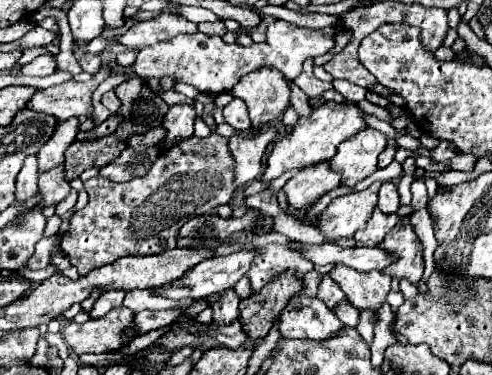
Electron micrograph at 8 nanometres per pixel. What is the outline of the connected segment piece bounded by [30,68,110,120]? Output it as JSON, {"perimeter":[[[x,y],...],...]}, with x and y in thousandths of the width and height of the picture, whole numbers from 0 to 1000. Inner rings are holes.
{"perimeter":[[[209,181],[179,219],[130,219],[93,240],[77,240],[61,288],[69,299],[93,299],[114,320],[138,320],[142,309],[183,309],[187,304],[187,245],[222,203],[222,184]]]}

